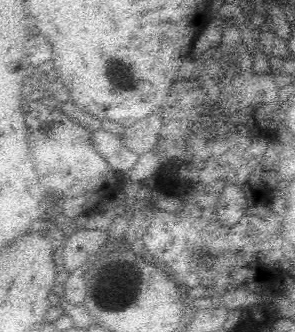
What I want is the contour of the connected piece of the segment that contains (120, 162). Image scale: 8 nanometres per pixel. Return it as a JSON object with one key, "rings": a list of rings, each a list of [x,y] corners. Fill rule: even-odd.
{"rings":[[[101,128],[92,133],[90,141],[92,141],[95,151],[110,165],[113,171],[132,170],[138,162],[139,156],[124,147],[118,134],[112,135]]]}

